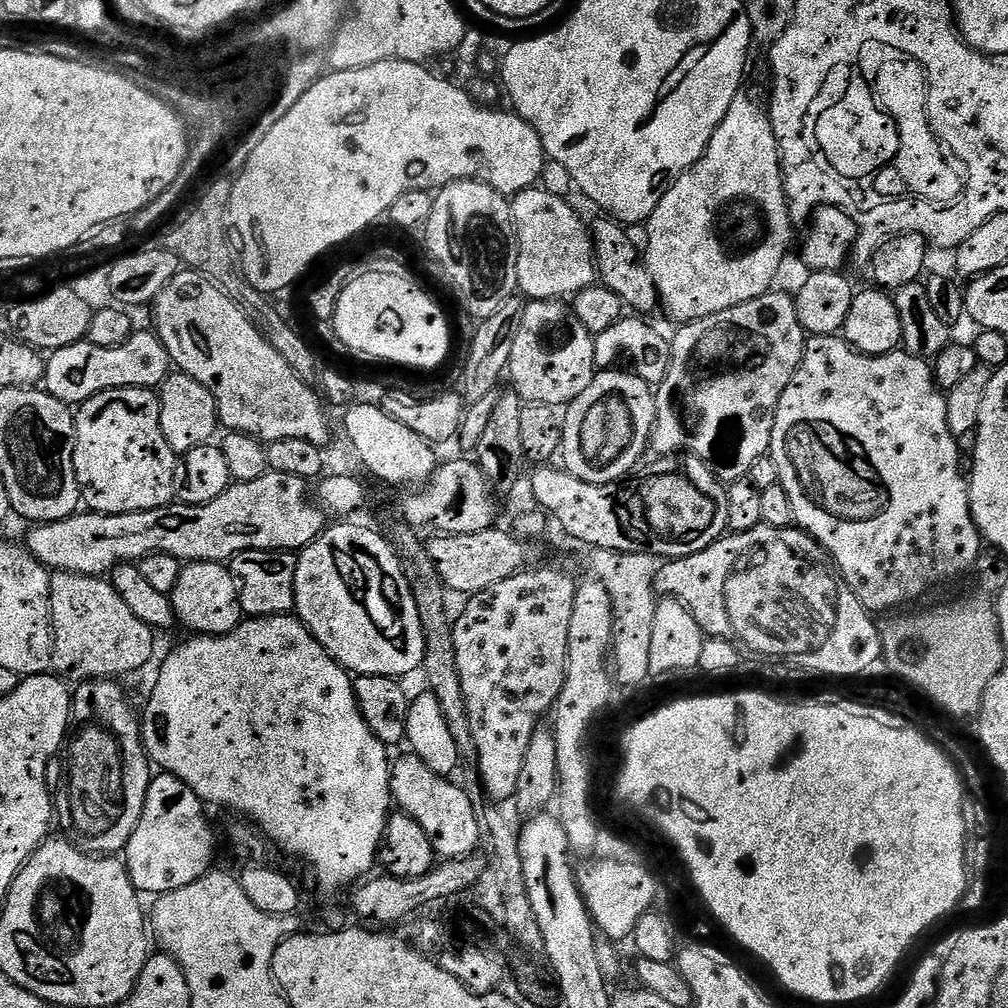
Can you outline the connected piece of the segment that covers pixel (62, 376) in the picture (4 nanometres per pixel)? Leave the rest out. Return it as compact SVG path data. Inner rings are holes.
M133 331L132 337L122 342L122 346L107 348L81 342L59 348L47 357L44 365L43 391L66 405L79 406L111 388L159 389L170 374L168 351L156 337L155 331L147 331Z

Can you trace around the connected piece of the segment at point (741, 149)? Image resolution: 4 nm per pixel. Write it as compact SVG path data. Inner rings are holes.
M742 90L730 102L730 110L726 110L726 118L714 130L708 148L702 158L692 168L680 173L680 177L666 190L666 194L658 202L652 215L646 221L648 242L642 259L648 265L648 273L652 275L656 289L660 295L659 307L665 308L676 322L687 322L706 318L710 314L718 314L722 310L730 310L734 306L742 306L742 302L750 302L762 294L766 294L773 287L772 279L780 272L784 264L784 255L788 252L788 243L792 240L794 221L792 213L788 211L788 197L784 194L784 173L780 171L780 146L776 143L776 135L772 129L772 118L767 107L764 108L747 91Z

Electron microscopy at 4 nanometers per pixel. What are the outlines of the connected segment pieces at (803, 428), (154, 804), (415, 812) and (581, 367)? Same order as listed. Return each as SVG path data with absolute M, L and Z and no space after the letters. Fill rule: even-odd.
M839 335L814 336L805 343L802 362L794 378L790 378L776 407L770 455L774 466L778 466L778 482L790 498L793 521L824 547L842 583L856 595L858 602L862 602L869 613L891 613L896 610L891 608L918 599L927 588L943 580L952 580L963 572L971 573L977 567L982 537L972 520L968 480L965 473L964 476L960 473L960 448L956 444L959 444L957 437L953 436L946 422L946 396L932 379L929 361L920 360L903 350L887 352L885 356L868 356L865 352L857 352Z
M160 772L153 777L148 784L147 800L140 812L134 834L128 839L124 851L124 865L137 892L146 896L147 894L161 896L192 884L211 869L214 858L214 834L204 811L206 810L203 801L200 801L176 775Z
M405 754L391 761L390 790L395 807L405 812L422 830L426 830L426 838L430 838L432 849L437 857L458 860L471 856L481 847L478 818L470 798L447 776L434 774L422 758ZM452 783L452 784L451 784Z
M560 300L525 303L522 322L510 350L507 375L521 401L529 404L571 404L597 374L593 333L578 322L576 313Z

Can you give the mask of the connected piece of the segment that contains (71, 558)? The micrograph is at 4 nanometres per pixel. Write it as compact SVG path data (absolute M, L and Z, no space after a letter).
M269 470L254 482L229 484L214 502L206 502L201 508L173 502L167 508L117 516L84 510L65 520L38 524L29 527L26 547L49 570L103 577L118 564L139 562L155 552L165 552L181 562L228 562L239 552L250 550L303 550L324 531L324 519L325 513L314 502L305 480Z

